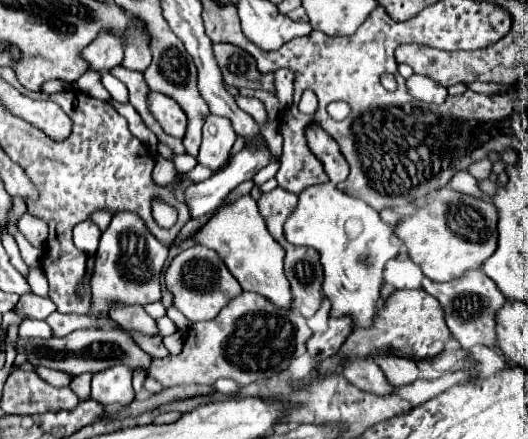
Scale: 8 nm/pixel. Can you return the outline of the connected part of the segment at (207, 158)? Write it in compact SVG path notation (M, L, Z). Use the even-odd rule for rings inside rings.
M208 115L202 127L202 145L196 157L198 163L210 169L218 169L220 165L226 163L234 141L236 141L236 133L230 121L226 121L226 117Z

